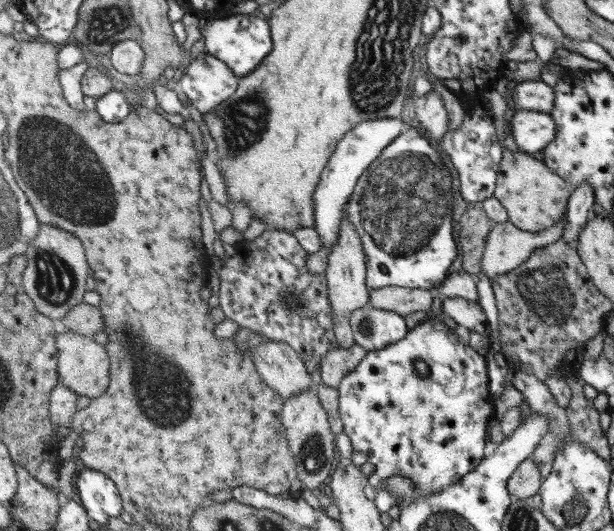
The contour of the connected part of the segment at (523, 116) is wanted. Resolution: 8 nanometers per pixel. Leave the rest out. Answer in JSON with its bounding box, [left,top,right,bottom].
[508,111,557,155]

